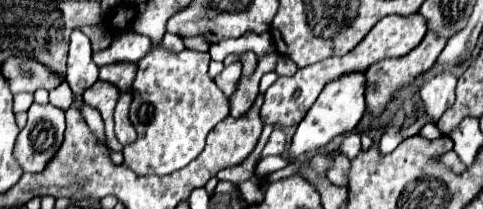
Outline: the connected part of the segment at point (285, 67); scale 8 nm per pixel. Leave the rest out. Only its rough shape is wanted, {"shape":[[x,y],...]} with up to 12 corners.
{"shape":[[278,54],[278,76],[294,74],[298,66],[286,54]]}

